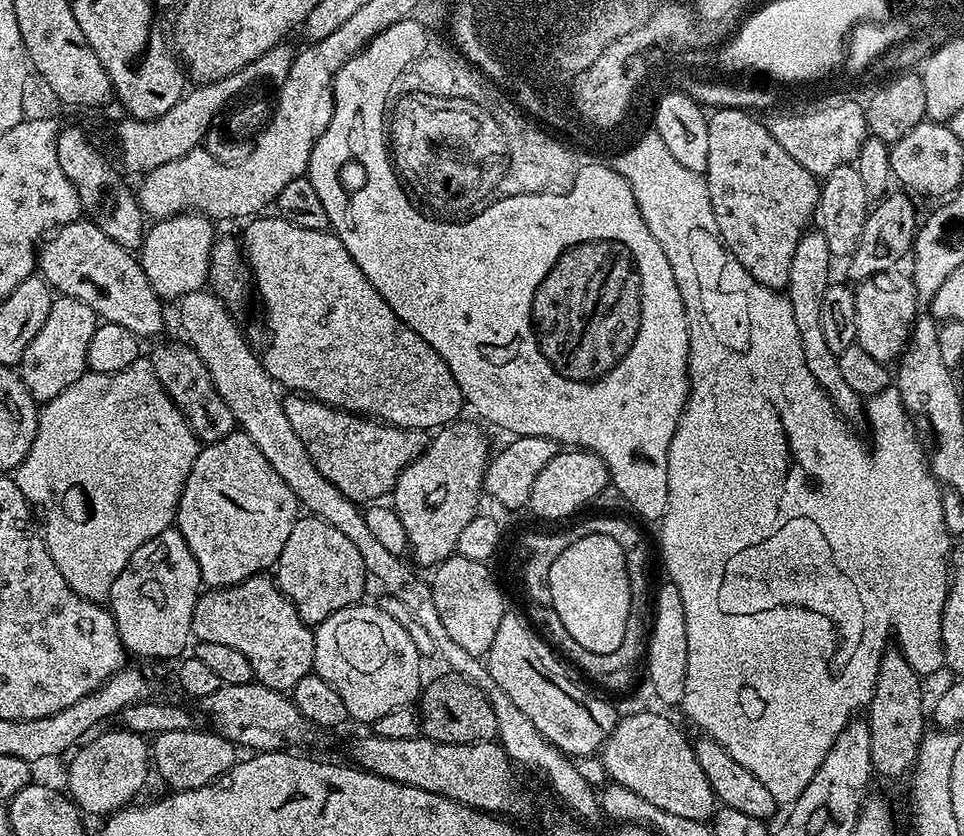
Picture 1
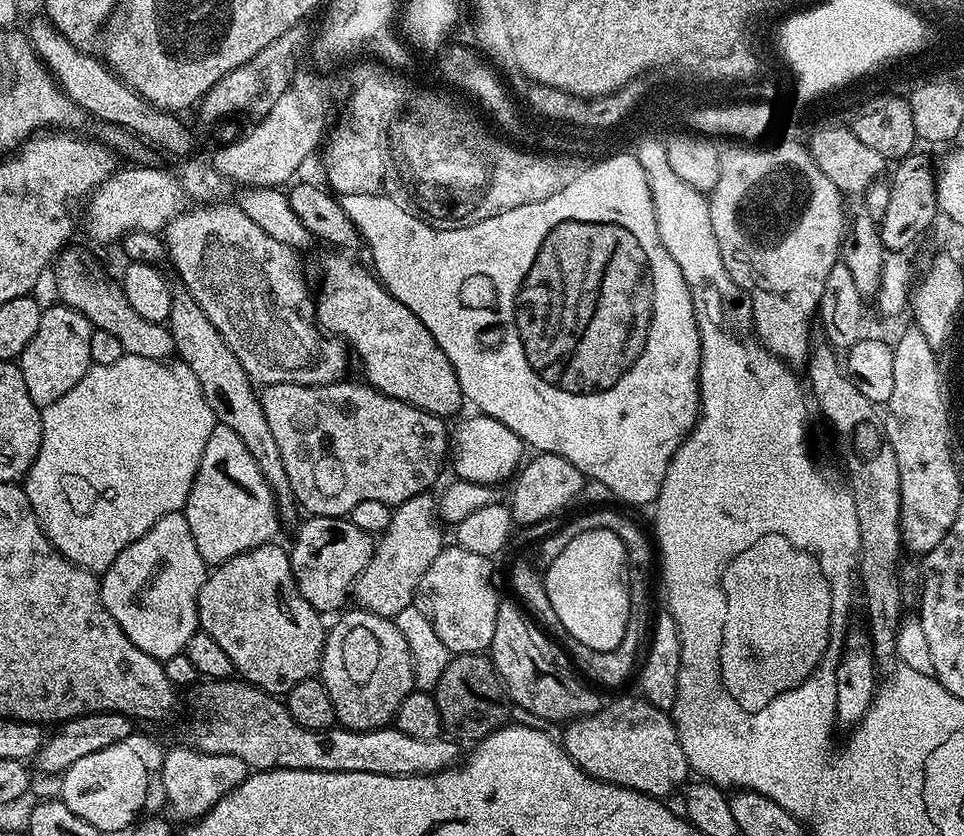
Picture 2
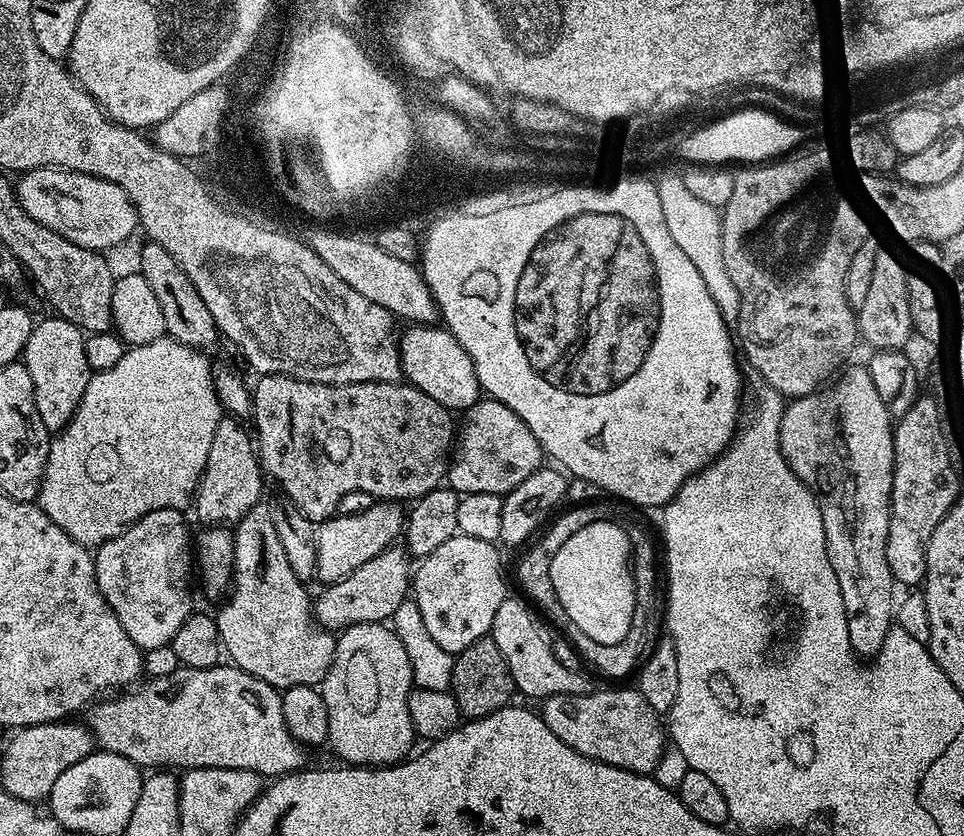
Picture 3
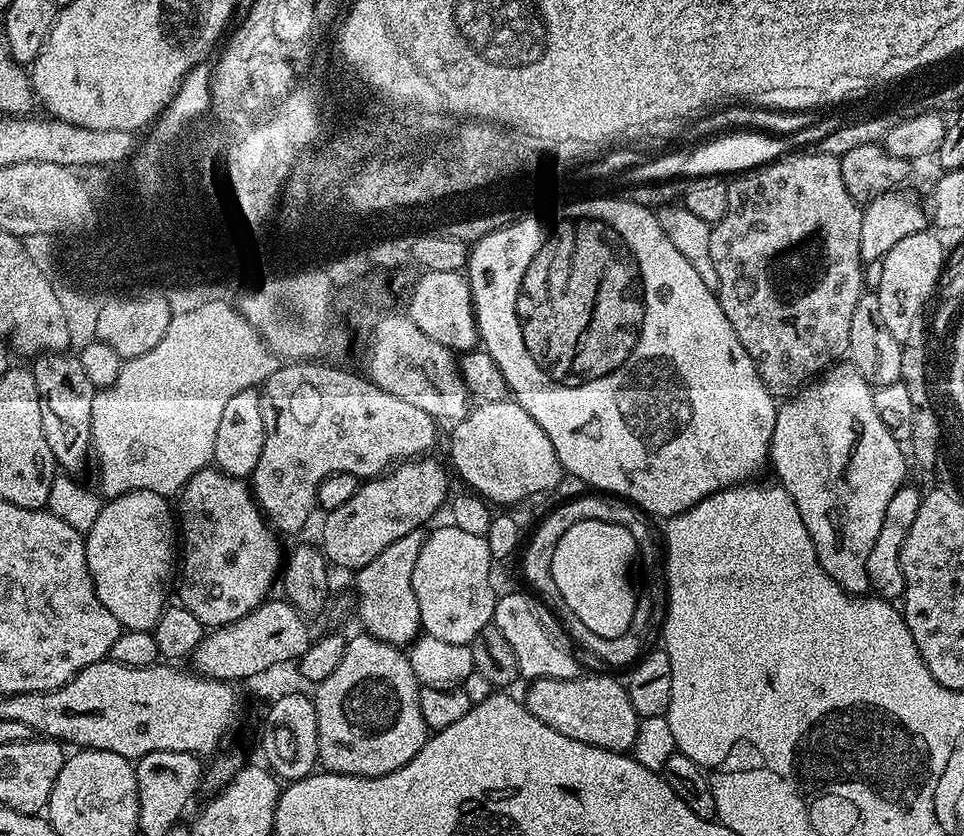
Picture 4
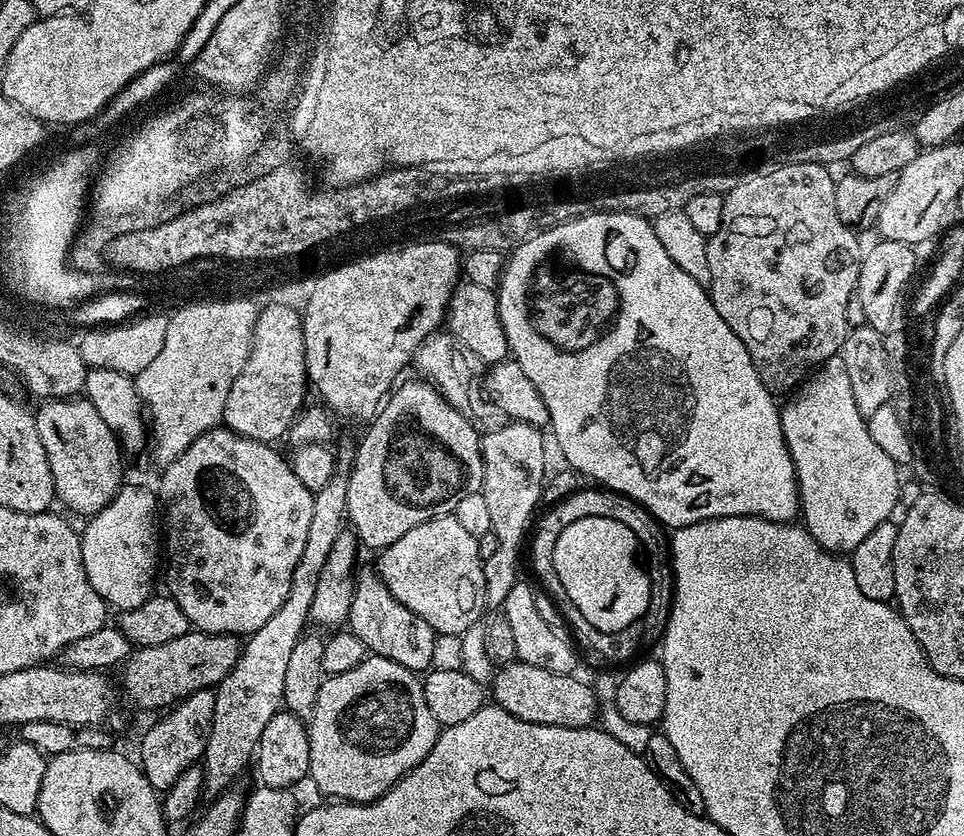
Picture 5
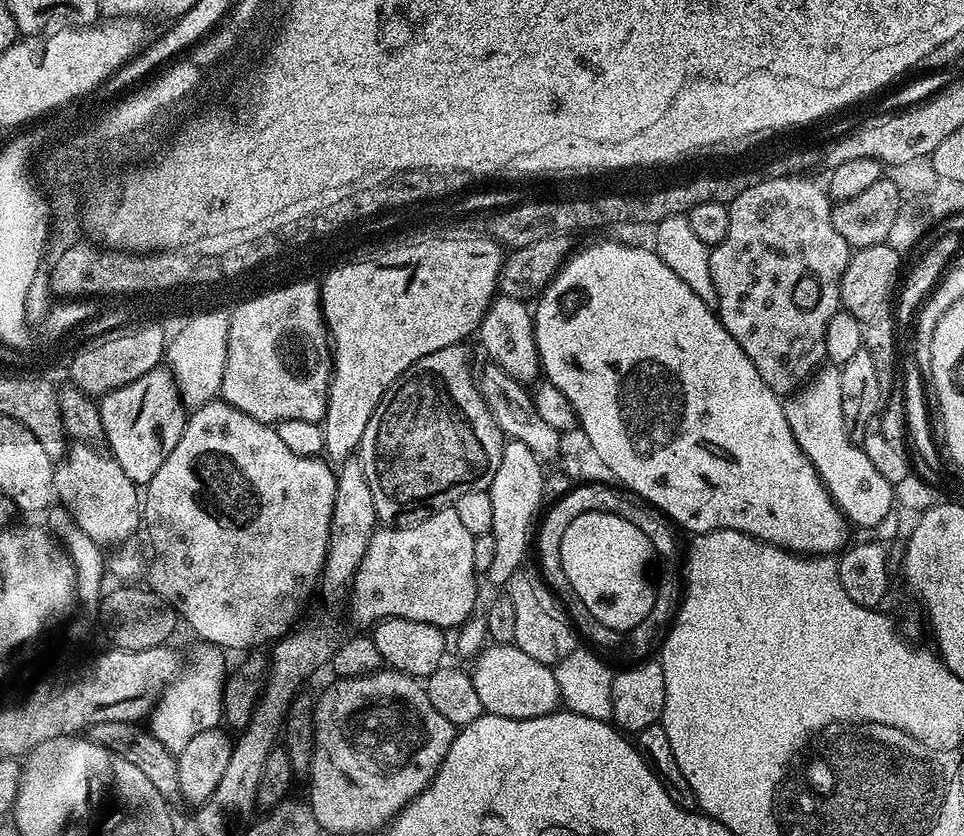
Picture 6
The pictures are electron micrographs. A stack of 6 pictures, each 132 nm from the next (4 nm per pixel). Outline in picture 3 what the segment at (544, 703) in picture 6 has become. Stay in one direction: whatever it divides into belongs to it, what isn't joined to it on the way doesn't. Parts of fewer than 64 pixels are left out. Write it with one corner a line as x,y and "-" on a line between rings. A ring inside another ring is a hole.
639,687
604,688
581,696
558,694
547,697
543,704
546,726
550,726
570,750
578,750
578,754
586,758
624,768
627,772
655,773
666,747
666,728
650,702
642,698

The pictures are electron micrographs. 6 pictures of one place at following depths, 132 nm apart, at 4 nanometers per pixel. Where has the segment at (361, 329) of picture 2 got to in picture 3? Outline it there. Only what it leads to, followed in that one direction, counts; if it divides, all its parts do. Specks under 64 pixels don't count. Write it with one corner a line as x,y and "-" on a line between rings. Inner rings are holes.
414,324
405,327
405,329
405,332
403,333
401,331
398,336
398,343
400,345
400,371
403,379
407,381
407,383
413,384
413,386
415,386
418,390
422,390
422,394
426,394
430,398
434,398
434,402
438,402
442,406
446,406
448,411
453,414
464,414
469,408
474,407
475,404
482,399
482,389
478,382
478,374
474,374
474,362
470,358
470,354
466,354
466,350
462,350
462,346
454,338
454,334
443,326
429,326
426,324

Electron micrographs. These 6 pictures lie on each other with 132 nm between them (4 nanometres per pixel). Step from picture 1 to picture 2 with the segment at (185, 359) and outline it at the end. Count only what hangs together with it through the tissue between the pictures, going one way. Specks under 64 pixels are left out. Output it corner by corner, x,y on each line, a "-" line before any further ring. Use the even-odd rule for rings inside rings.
65,247
54,261
59,303
78,310
78,314
85,316
93,328
101,328
107,330
109,334
114,334
114,338
122,342
127,355
167,361
176,351
172,331
164,324
146,322
146,318
140,317
134,311
134,306
126,302
123,287
119,283
111,284
102,273
92,269
96,264
95,258
84,248
72,247

